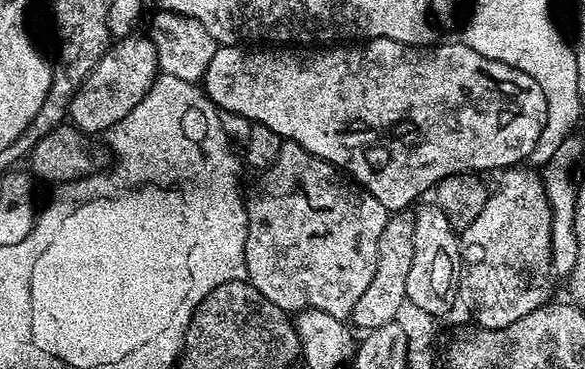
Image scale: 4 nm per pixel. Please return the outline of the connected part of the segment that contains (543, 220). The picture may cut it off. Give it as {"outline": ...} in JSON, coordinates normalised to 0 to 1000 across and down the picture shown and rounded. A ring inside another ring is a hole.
{"outline":[[[867,455],[856,463],[851,507],[843,507],[827,569],[807,607],[788,626],[788,718],[783,734],[783,791],[788,816],[803,827],[819,886],[827,894],[868,889],[868,878],[882,878],[903,846],[916,846],[916,835],[932,829],[942,816],[940,753],[944,756],[940,699],[940,623],[945,618],[938,537],[932,520],[932,499],[911,458]]]}

